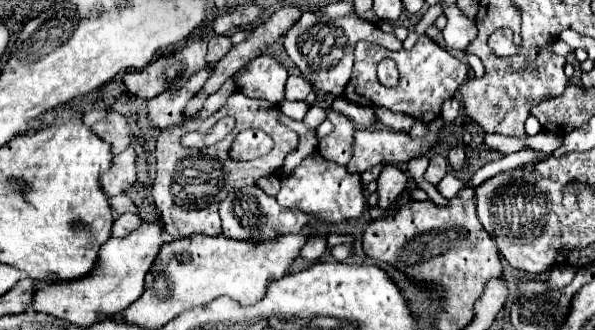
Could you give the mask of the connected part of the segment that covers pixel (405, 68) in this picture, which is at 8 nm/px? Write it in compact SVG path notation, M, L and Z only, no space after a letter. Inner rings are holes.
M420 35L418 43L410 51L406 51L406 49L388 51L374 43L358 41L356 51L354 51L354 73L344 91L344 99L348 103L356 103L356 105L386 107L390 111L400 111L400 113L406 113L406 115L414 117L416 121L422 121L424 125L428 125L430 121L440 117L442 103L446 99L454 97L458 87L462 83L466 83L468 77L470 77L468 65L462 63L460 59L456 59L446 49L438 47L426 35ZM384 57L394 57L394 61L398 65L400 81L396 87L384 87L384 85L380 85L380 81L376 77L376 67L380 63L380 59L384 59Z

